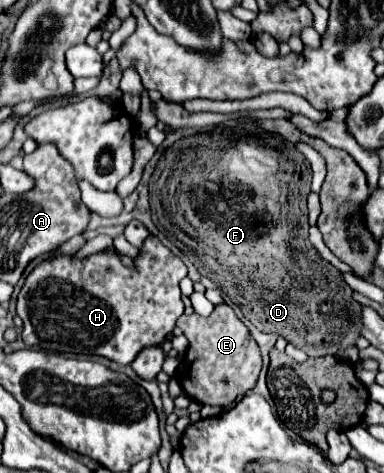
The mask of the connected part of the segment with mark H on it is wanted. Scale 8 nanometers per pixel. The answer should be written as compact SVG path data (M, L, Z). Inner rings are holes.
M150 235L150 237L144 239L144 243L142 243L142 247L140 247L140 253L138 253L138 257L134 259L134 269L130 269L130 267L126 267L126 265L122 263L122 259L120 259L120 255L114 251L114 247L102 249L102 251L98 251L98 253L92 253L92 255L88 255L86 259L78 259L76 255L64 255L64 253L60 253L60 255L56 255L56 257L50 257L50 259L42 259L42 261L30 271L30 275L26 277L24 287L20 289L20 295L18 295L18 301L16 301L16 313L18 313L18 317L24 321L22 339L24 339L24 343L26 343L28 347L38 345L38 347L42 347L42 349L58 351L58 353L84 353L84 355L94 353L94 355L108 357L108 359L112 359L112 361L116 361L116 363L120 363L120 365L130 365L132 359L136 357L136 353L140 353L140 349L144 349L144 347L148 347L148 345L152 345L152 343L160 343L166 335L172 333L172 329L174 329L178 317L184 313L184 303L182 303L182 299L180 299L180 287L178 287L180 279L184 279L184 277L186 277L186 265L184 265L184 263L180 261L180 257L176 257L166 245L162 245L162 241L160 241L158 237L154 237L154 235Z

